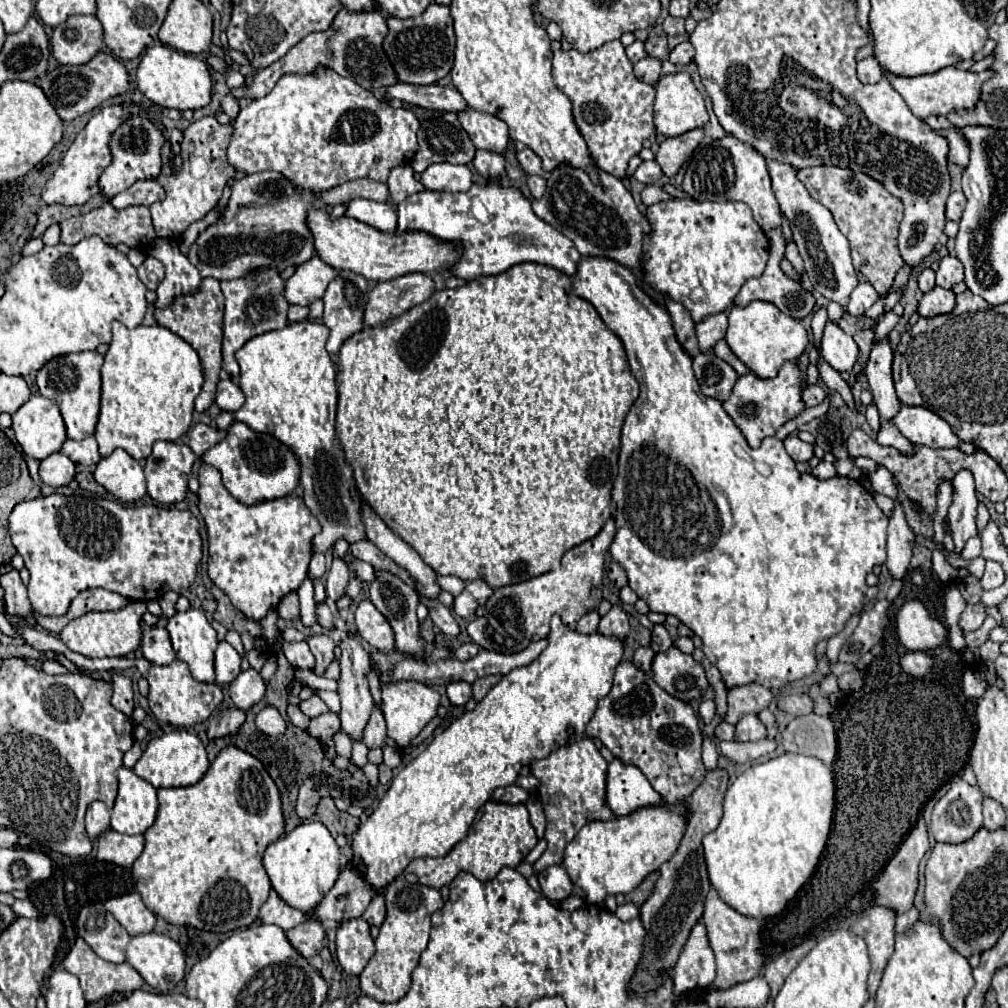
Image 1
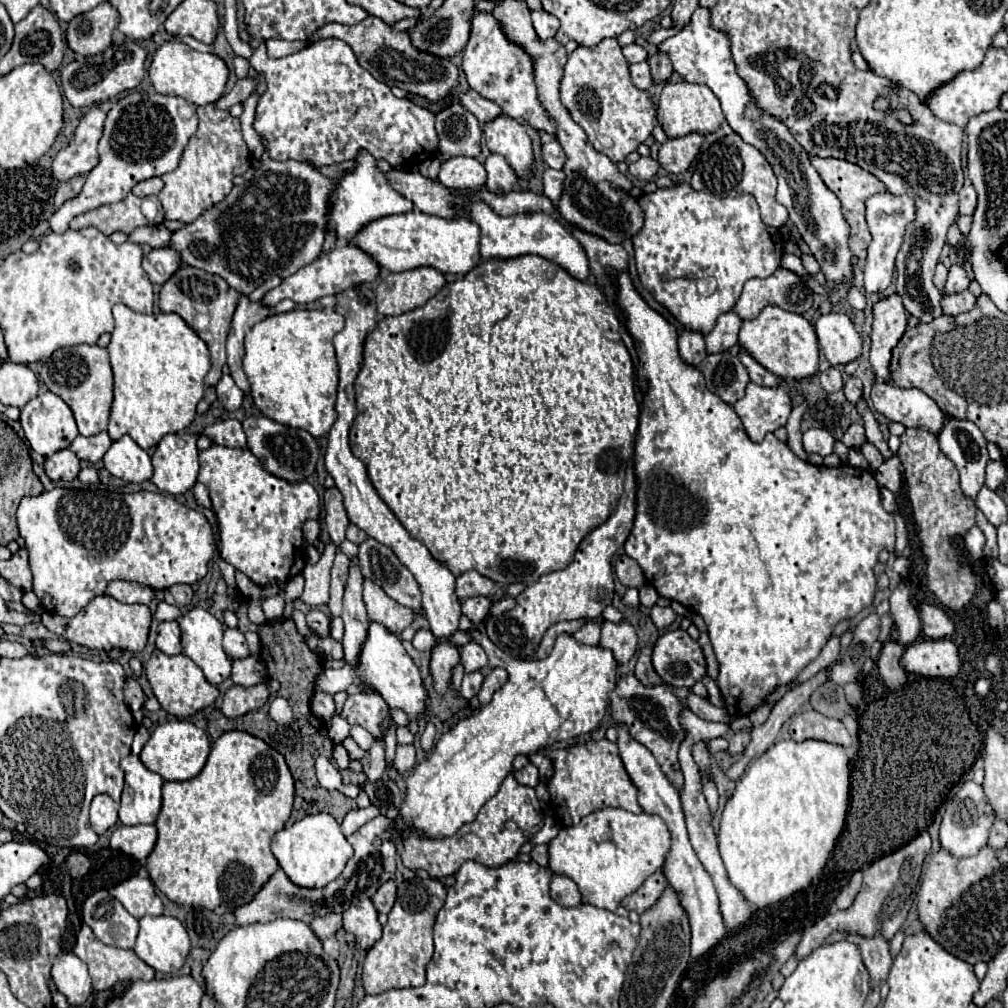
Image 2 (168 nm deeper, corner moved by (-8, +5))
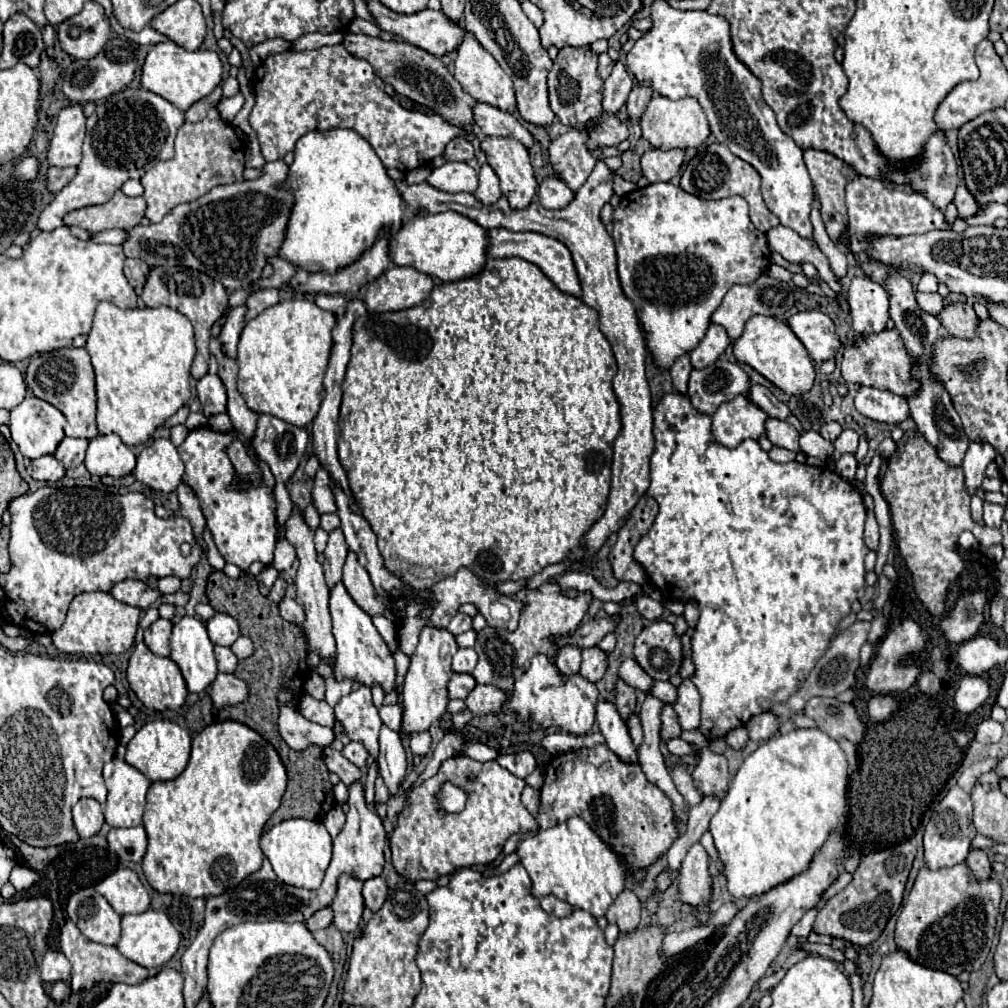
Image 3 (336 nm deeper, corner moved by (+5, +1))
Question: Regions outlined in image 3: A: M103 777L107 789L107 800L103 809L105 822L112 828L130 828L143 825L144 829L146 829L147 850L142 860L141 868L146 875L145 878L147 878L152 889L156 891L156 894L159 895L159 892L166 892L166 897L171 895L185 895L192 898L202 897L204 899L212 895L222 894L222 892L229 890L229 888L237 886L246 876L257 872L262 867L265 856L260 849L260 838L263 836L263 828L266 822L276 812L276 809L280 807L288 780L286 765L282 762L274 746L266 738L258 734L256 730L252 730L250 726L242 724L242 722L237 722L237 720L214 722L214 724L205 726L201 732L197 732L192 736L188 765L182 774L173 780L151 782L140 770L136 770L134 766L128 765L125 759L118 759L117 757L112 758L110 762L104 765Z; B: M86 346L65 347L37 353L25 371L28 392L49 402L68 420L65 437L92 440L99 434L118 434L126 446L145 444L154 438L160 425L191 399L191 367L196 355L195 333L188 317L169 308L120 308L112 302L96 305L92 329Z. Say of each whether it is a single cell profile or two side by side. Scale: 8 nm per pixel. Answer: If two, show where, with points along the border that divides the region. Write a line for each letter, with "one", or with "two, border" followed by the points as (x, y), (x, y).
A: two, border (151, 782), (145, 796), (142, 814), (143, 824)
B: two, border (83, 347), (89, 355), (93, 369), (94, 387), (97, 396), (96, 426), (99, 433)

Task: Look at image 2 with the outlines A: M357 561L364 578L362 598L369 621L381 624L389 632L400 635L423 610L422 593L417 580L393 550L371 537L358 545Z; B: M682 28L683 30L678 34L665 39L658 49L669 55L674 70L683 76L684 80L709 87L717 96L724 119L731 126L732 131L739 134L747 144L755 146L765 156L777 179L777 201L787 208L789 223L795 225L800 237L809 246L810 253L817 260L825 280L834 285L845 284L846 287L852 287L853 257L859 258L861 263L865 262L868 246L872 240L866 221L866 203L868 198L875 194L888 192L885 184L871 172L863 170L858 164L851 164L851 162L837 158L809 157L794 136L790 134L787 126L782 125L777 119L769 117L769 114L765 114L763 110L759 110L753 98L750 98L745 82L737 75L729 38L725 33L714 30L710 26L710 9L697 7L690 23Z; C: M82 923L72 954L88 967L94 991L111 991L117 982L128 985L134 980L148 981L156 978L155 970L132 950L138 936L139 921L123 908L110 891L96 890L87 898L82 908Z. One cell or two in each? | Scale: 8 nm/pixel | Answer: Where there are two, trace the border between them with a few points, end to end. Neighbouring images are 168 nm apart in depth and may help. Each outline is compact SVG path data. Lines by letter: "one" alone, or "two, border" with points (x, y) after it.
A: two, border (364, 579), (374, 581), (395, 601), (418, 613)
B: two, border (810, 157), (810, 164), (840, 202), (842, 214), (850, 227), (848, 246), (853, 256)
C: two, border (83, 924), (105, 944), (131, 949)

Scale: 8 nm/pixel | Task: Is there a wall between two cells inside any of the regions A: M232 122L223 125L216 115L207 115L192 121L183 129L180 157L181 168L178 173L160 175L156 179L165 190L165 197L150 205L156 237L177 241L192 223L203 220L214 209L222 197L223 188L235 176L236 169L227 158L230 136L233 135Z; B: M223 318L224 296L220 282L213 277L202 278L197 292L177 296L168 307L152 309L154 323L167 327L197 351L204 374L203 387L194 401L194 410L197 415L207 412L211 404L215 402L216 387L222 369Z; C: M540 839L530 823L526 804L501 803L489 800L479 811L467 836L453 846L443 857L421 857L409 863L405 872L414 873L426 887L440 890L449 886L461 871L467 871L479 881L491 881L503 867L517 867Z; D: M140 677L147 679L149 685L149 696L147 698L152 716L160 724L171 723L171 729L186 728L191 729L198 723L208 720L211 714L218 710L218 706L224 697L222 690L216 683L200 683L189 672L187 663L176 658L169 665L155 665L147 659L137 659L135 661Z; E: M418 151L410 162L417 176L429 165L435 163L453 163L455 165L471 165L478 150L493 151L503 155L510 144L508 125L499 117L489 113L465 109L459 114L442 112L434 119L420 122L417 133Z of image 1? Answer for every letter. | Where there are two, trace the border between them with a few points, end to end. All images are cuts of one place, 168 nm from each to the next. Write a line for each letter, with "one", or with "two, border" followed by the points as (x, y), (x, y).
A: one
B: one
C: one
D: one
E: two, border (458, 114), (458, 121), (472, 144), (478, 149)

